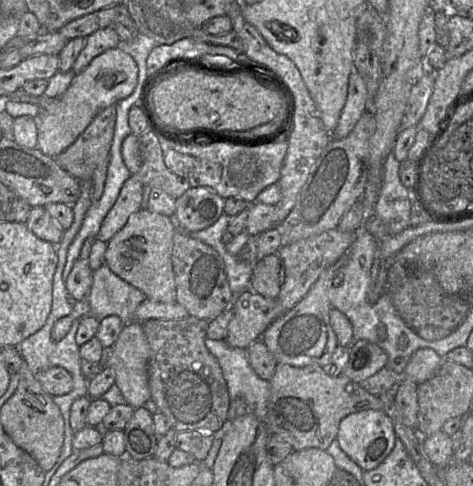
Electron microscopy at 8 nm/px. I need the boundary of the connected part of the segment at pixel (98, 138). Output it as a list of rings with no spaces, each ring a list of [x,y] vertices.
[[[111,105],[100,111],[54,161],[77,179],[91,179],[96,168],[110,159],[110,148],[114,136],[116,106]]]

